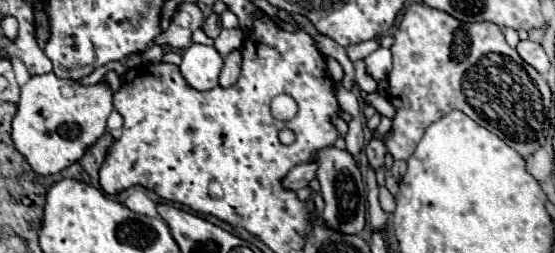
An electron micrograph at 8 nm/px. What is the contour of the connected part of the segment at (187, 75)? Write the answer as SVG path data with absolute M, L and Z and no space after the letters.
M190 45L180 63L182 77L196 91L210 91L218 85L218 73L222 69L222 57L214 47Z

